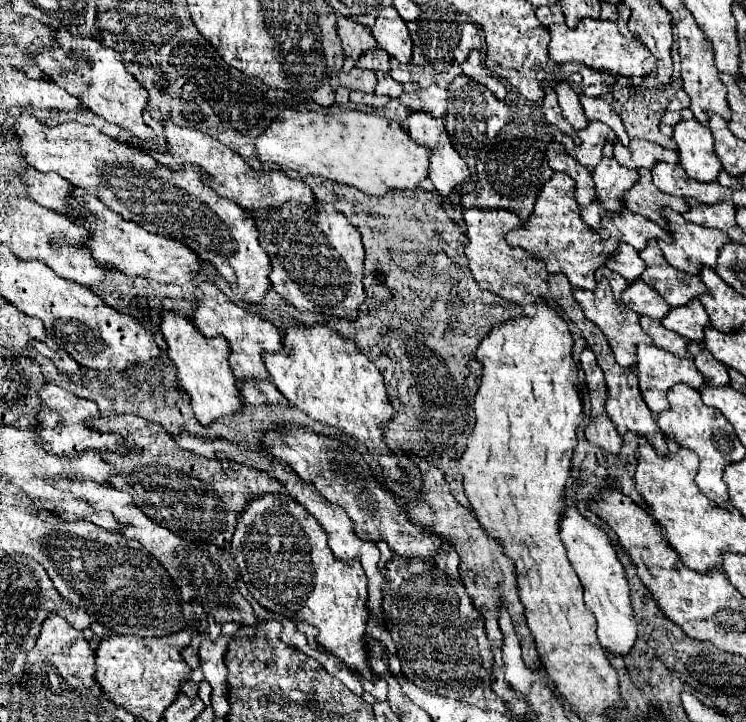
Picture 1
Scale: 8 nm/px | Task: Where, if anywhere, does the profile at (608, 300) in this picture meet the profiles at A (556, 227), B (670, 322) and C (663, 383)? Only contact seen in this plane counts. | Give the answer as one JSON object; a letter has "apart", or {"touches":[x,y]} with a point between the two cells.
{"A":{"touches":[594,278]},"B":"apart","C":{"touches":[636,351]}}

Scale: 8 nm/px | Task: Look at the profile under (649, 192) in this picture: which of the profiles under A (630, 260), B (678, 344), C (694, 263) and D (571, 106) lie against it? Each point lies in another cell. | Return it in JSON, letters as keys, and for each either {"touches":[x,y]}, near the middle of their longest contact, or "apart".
{"A":"apart","B":"apart","C":{"touches":[664,218]},"D":"apart"}

